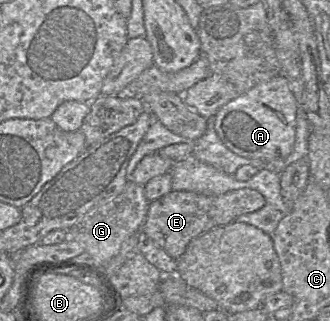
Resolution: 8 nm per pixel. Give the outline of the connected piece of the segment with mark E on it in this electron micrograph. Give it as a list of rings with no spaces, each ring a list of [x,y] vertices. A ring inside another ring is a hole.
[[[254,189],[232,190],[221,195],[205,195],[191,191],[170,191],[161,198],[149,202],[144,232],[170,257],[178,260],[186,251],[189,243],[196,237],[215,227],[234,222],[239,216],[260,210],[265,205],[263,195]]]

